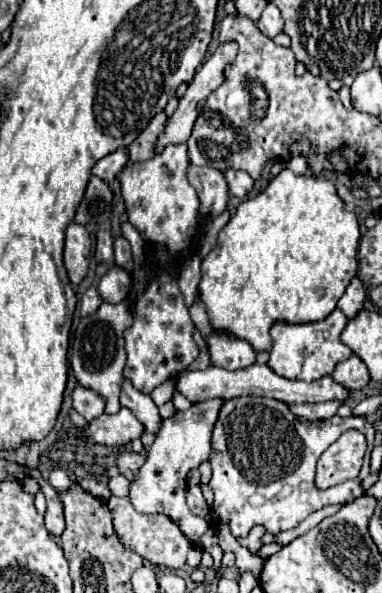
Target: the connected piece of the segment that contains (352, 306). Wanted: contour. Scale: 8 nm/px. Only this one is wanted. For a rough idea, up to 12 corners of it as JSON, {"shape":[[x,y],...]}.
{"shape":[[353,278],[337,308],[353,318],[365,300],[365,286]]}

